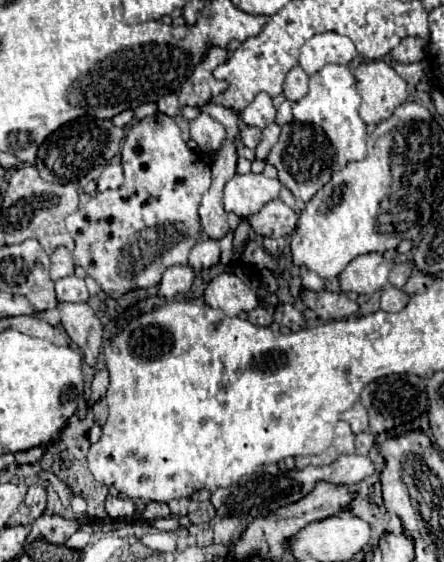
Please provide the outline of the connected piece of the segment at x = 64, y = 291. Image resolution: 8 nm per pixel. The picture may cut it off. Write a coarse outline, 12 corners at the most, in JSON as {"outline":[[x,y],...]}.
{"outline":[[67,276],[55,282],[59,302],[87,302],[85,280]]}

